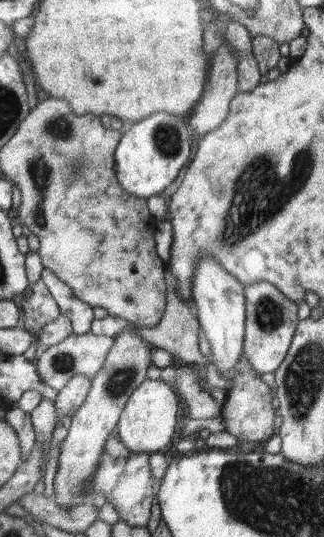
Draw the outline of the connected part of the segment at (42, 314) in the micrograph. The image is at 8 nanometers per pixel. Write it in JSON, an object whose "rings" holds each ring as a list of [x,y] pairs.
{"rings":[[[42,280],[31,285],[31,293],[24,304],[23,312],[24,328],[37,336],[45,324],[61,315],[58,303]]]}

